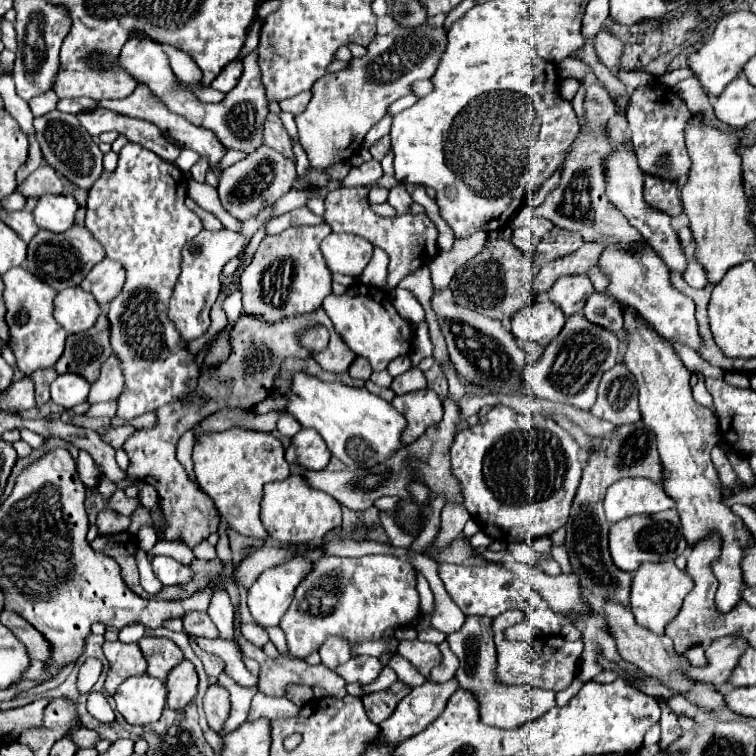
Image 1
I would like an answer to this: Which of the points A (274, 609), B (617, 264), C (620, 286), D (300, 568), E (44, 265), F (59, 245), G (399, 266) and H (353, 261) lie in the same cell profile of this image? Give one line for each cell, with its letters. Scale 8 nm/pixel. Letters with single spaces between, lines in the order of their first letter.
A D
B C
E F
G
H

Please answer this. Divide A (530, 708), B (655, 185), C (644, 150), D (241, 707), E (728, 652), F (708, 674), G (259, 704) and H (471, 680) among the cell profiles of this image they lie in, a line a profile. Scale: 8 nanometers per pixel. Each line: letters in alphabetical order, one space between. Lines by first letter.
A H
B
C
D
E F
G

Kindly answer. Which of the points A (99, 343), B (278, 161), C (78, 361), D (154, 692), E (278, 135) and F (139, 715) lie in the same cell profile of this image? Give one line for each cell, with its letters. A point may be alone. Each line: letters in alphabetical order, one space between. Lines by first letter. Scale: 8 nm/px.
A C
B
D F
E

